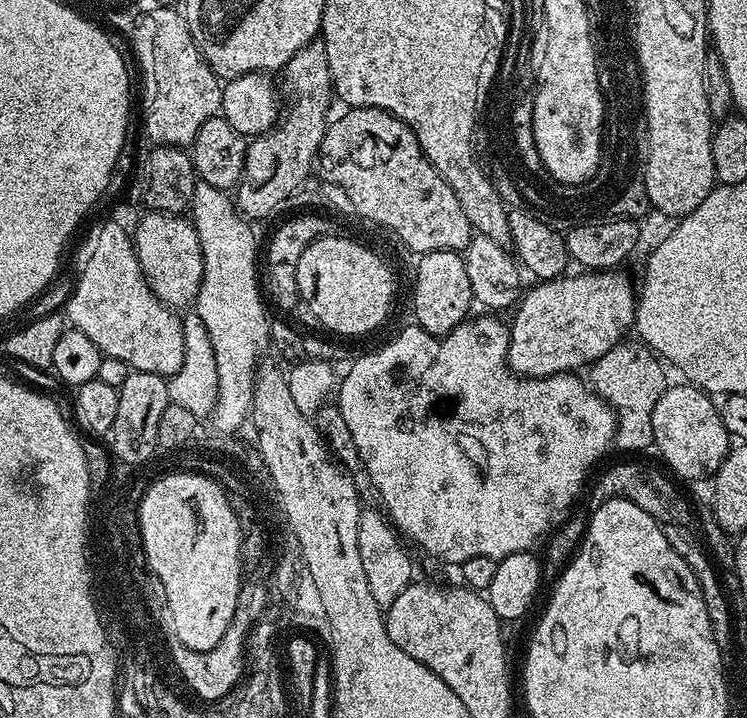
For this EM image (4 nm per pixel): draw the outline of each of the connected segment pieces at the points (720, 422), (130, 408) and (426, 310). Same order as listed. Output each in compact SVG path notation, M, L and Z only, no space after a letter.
M679 382L673 386L665 387L662 398L658 398L658 406L654 406L652 419L652 439L655 451L660 451L660 456L684 480L700 480L703 476L715 477L716 471L722 466L730 451L730 437L724 417L713 397L701 388L687 382Z
M129 371L118 389L118 414L110 433L111 455L116 455L124 464L144 464L152 455L157 455L158 421L169 402L169 381L165 377L149 372Z
M426 252L416 264L416 285L412 288L412 308L416 311L415 323L425 328L431 336L442 337L458 327L463 320L469 319L474 308L470 278L466 278L466 266L463 255L459 252Z

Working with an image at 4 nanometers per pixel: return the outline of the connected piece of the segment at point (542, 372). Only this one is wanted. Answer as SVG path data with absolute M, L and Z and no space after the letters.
M584 270L579 274L581 276L572 276L573 274L565 274L554 280L546 280L543 282L533 283L533 288L523 293L518 301L518 307L515 309L516 317L510 320L508 329L508 365L512 370L520 376L553 376L559 372L575 373L576 368L587 369L596 363L598 358L602 358L602 354L606 354L610 350L614 350L616 344L621 343L625 339L627 332L633 331L636 323L636 301L638 299L637 289L631 284L620 270Z

